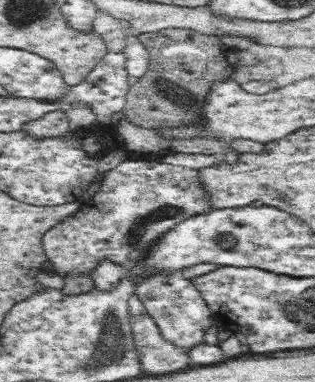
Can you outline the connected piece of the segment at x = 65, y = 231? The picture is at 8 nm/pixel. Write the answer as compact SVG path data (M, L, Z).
M125 160L107 172L100 182L99 189L80 210L51 226L41 236L41 249L45 258L56 267L55 273L67 276L68 273L89 273L102 259L114 261L124 268L141 259L147 248L162 234L194 214L204 214L212 210L205 200L205 191L196 179L197 171L180 165L158 161Z

